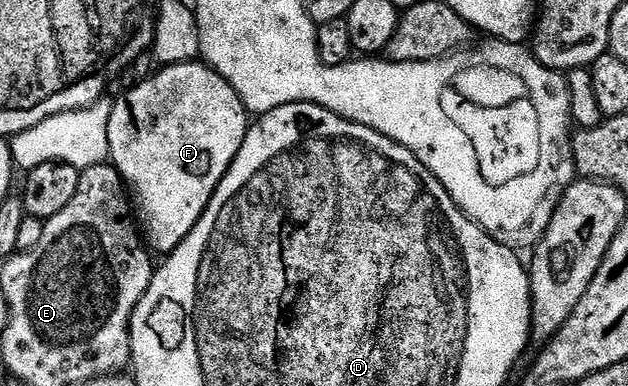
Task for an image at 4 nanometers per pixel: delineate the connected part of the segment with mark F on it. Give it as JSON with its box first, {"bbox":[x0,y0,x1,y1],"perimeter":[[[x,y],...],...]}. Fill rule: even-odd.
{"bbox":[109,61,249,256],"perimeter":[[[202,61],[173,63],[157,70],[124,98],[114,99],[109,116],[109,162],[119,171],[133,199],[146,245],[156,255],[166,256],[193,232],[219,182],[238,156],[249,127],[249,111],[229,83]]]}

